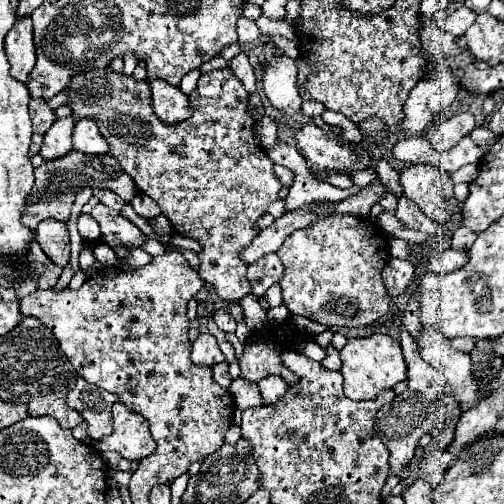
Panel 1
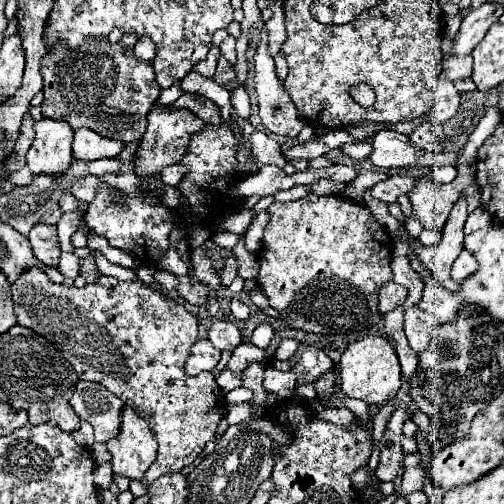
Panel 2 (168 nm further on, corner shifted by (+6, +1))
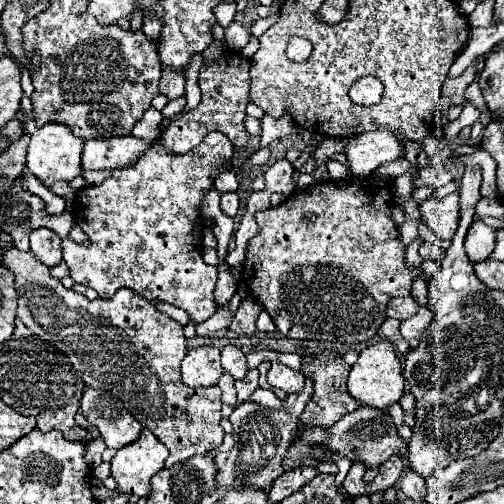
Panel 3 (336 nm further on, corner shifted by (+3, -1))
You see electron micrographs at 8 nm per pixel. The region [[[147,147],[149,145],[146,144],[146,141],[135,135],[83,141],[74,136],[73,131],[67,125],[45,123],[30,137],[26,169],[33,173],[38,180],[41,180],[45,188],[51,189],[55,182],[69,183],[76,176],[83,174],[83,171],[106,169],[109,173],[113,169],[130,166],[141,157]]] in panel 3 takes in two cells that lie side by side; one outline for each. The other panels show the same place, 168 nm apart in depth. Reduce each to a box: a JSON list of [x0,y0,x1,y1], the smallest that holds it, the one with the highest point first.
[[26,123,84,189],[82,135,149,171]]

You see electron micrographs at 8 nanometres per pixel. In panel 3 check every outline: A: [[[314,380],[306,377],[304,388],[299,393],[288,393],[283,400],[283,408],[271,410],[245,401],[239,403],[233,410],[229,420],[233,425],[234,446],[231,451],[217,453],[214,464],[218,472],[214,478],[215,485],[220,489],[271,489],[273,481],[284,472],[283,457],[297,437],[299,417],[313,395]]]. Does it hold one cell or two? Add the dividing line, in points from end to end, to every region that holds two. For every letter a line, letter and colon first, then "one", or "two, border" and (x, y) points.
A: one

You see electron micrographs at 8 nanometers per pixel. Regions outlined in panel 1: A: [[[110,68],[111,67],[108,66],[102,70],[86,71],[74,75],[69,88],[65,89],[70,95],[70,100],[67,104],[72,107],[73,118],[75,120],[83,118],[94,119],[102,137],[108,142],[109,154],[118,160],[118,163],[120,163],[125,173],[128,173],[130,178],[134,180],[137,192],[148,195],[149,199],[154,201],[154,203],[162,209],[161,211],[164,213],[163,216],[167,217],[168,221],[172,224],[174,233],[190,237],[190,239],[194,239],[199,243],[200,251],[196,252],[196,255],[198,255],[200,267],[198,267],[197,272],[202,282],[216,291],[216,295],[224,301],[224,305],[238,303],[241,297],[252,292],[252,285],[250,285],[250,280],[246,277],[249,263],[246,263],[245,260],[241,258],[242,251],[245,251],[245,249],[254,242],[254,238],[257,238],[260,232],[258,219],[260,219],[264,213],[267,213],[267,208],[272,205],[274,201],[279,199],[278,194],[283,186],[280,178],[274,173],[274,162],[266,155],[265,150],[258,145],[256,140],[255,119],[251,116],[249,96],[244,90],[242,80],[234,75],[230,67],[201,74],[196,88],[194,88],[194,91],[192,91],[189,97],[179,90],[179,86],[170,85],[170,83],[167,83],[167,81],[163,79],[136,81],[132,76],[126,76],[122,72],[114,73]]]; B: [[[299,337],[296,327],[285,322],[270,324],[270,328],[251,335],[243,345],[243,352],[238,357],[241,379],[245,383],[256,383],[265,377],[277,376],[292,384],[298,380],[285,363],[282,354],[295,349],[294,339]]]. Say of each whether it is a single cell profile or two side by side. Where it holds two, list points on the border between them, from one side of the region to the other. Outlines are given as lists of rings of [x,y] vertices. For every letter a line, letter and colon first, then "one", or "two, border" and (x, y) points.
A: two, border (147, 80), (153, 112), (166, 122), (175, 122), (189, 116), (188, 100), (190, 97)
B: one

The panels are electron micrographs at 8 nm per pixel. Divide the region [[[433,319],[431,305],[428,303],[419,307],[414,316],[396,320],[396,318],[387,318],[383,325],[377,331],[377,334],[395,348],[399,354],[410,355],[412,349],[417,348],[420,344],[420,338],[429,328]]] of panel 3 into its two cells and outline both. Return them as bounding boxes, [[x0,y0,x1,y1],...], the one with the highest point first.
[[400,303,433,349],[377,317,412,355]]

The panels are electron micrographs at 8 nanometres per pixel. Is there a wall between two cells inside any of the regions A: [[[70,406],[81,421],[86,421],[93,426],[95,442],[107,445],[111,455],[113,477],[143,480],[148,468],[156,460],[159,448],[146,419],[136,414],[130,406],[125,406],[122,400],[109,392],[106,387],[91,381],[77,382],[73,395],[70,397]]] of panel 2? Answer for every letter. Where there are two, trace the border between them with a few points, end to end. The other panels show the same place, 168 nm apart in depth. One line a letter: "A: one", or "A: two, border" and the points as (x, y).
A: two, border (124, 405), (120, 415), (119, 431), (106, 444)

